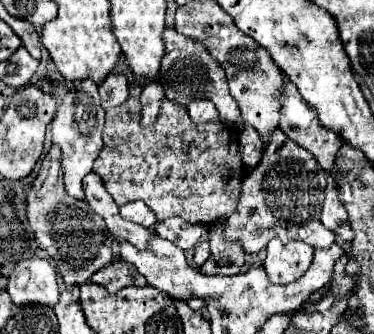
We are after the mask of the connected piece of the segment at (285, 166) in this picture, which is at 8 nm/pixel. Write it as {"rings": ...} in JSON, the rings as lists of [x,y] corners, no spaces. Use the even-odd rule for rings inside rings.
{"rings":[[[276,128],[270,134],[260,164],[242,180],[238,212],[224,224],[226,240],[240,242],[246,254],[258,254],[272,238],[280,238],[282,242],[304,240],[314,248],[332,246],[336,236],[320,222],[324,188],[326,174],[318,166],[316,158]]]}

